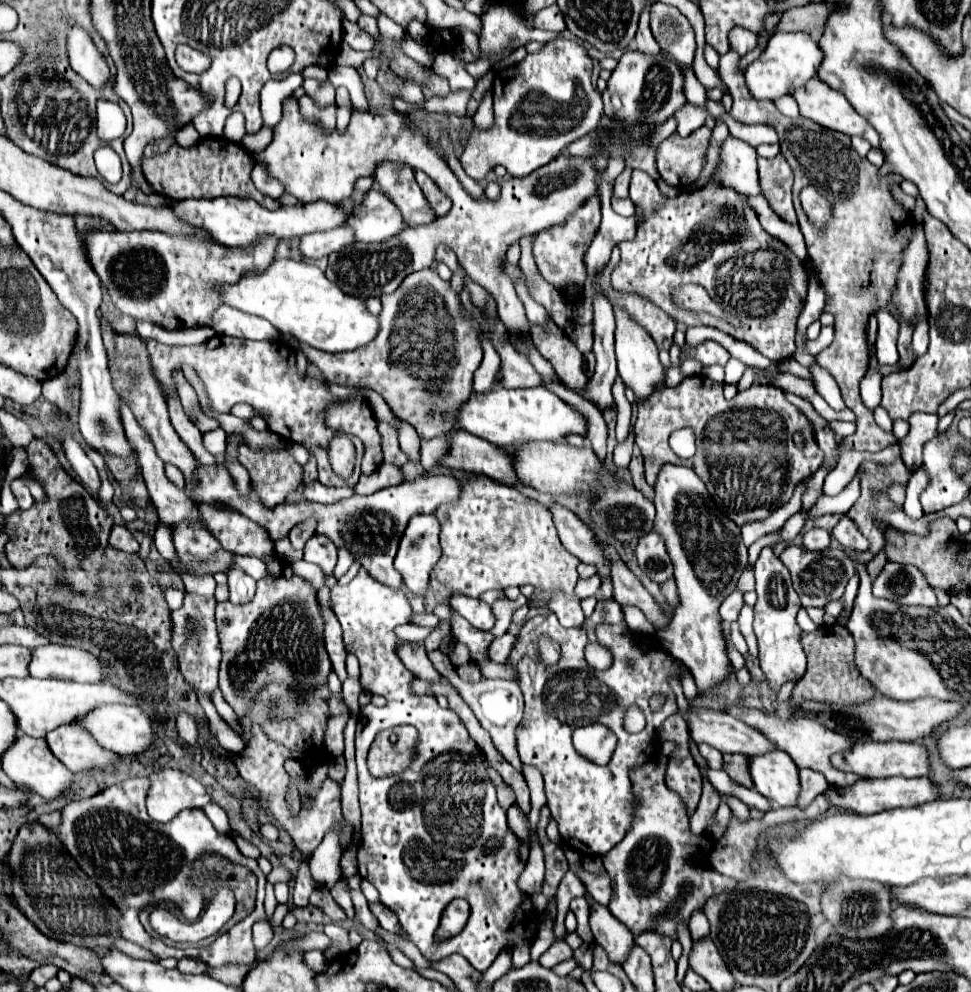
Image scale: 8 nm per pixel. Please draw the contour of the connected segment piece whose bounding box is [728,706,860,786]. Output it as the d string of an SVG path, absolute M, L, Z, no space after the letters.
M734 706L728 712L736 718L740 718L740 720L744 720L748 726L752 726L752 728L760 730L762 734L766 734L780 750L790 754L790 758L796 762L798 768L812 768L816 772L822 772L830 784L836 784L836 786L854 784L860 778L860 776L852 776L852 772L840 772L838 768L832 768L832 762L830 762L832 754L844 752L844 748L852 748L854 742L848 736L838 734L834 730L828 730L828 728L824 728L822 724L818 724L814 720L790 722L790 720L780 720L772 714L764 714L760 710L748 710L748 708L742 708L742 706Z

